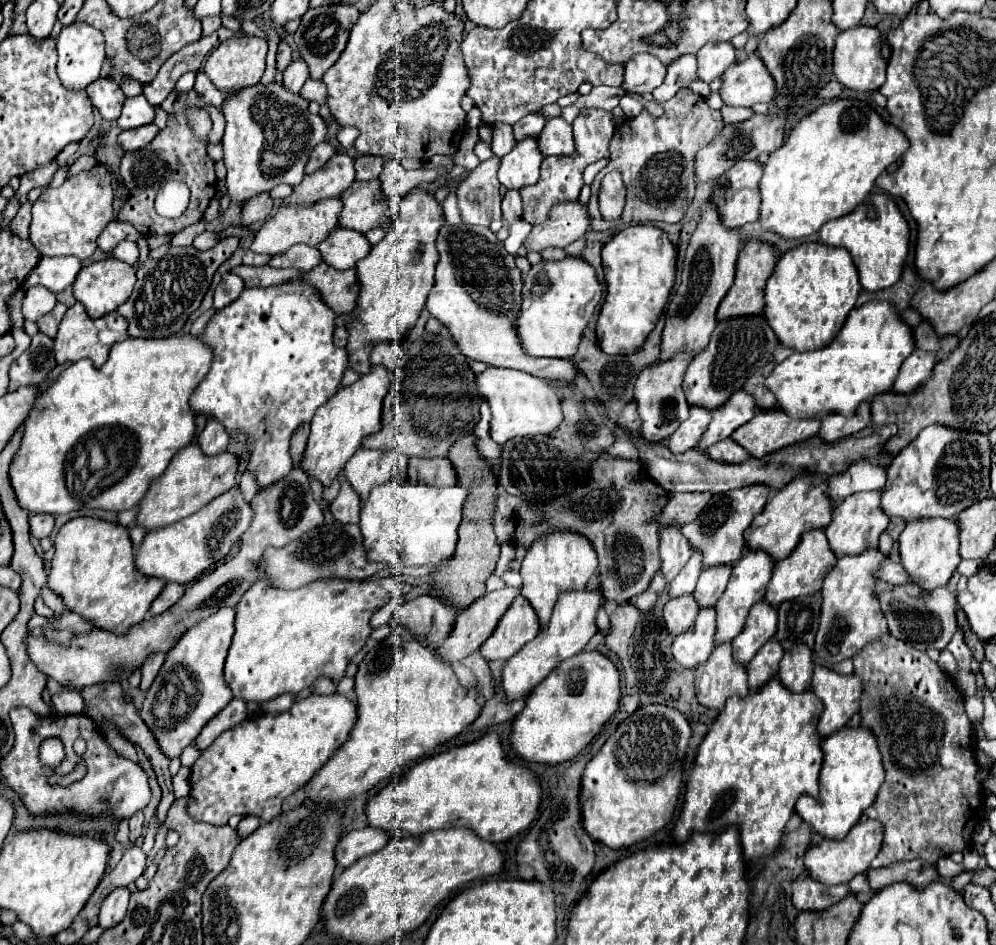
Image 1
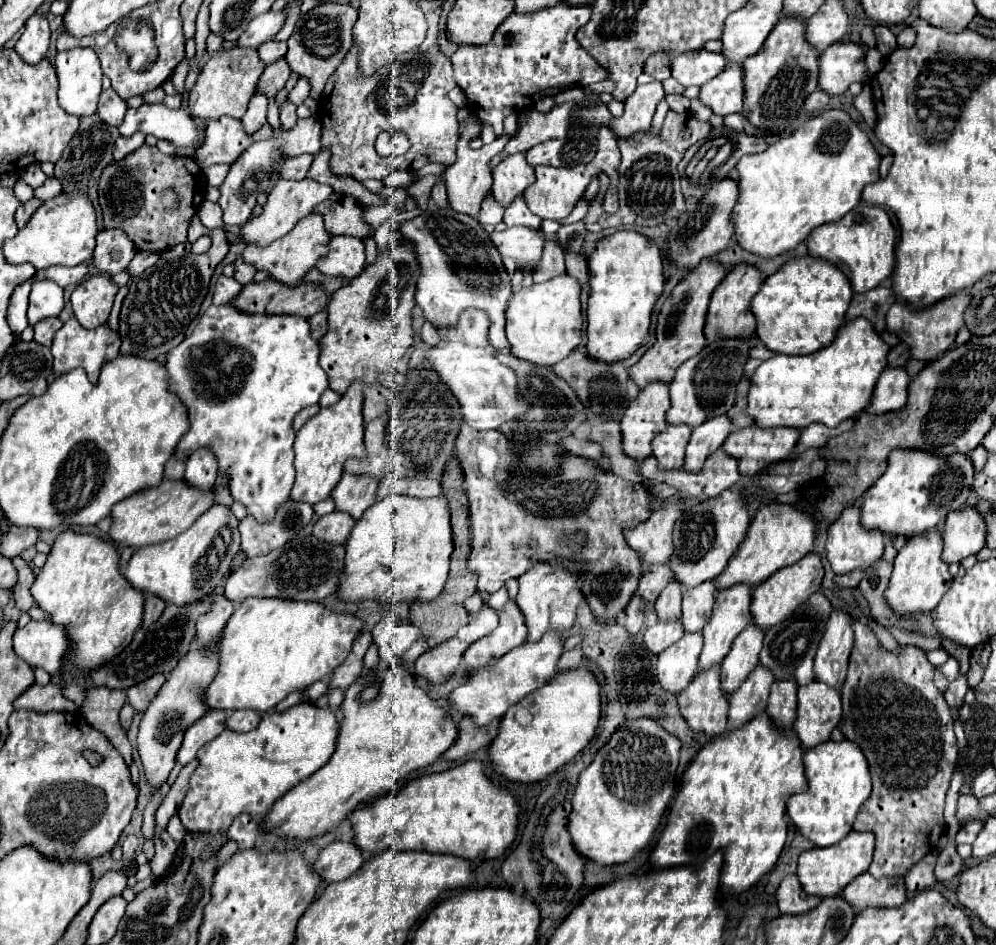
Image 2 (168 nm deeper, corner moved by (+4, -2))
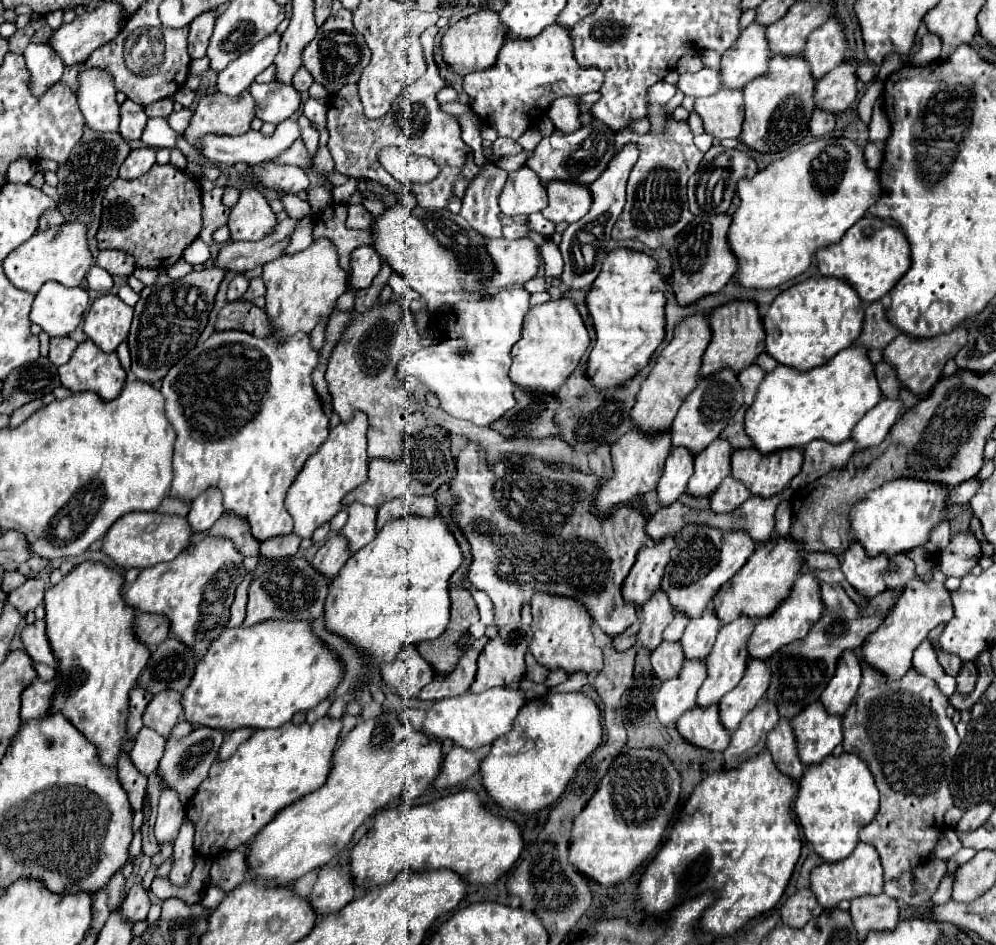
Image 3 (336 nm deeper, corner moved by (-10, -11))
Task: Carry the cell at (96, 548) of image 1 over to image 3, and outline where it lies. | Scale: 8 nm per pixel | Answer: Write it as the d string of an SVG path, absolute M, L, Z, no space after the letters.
M83 561L57 585L47 589L43 603L47 611L47 637L53 653L61 661L51 713L59 711L67 715L97 747L101 761L107 765L117 763L121 749L131 751L133 747L133 741L125 739L129 691L137 685L137 677L151 655L147 647L135 643L135 635L131 635L135 611L131 611L121 595L123 583L125 577L121 569Z

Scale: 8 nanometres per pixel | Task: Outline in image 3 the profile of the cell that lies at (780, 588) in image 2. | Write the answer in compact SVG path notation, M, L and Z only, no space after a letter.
M807 571L799 577L799 581L795 581L789 597L783 599L781 605L771 615L757 621L757 625L751 633L751 639L749 639L749 657L769 659L783 645L803 639L821 613L823 613L823 601L819 595L819 579L815 577L813 571Z

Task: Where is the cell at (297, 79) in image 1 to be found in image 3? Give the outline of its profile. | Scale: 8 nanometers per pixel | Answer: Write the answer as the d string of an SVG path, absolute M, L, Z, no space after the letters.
M299 137L283 155L279 155L279 159L275 159L275 163L285 163L285 165L299 165L299 167L307 167L309 155L307 155L307 147L303 143L303 139Z

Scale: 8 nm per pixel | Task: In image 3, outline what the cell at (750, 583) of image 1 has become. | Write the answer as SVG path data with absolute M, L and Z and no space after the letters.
M739 617L739 619L731 621L729 625L721 627L711 653L705 659L707 679L699 689L697 705L707 707L707 705L713 705L713 703L719 703L719 699L741 681L741 677L745 673L745 665L747 665L747 635L751 635L751 627L755 627L755 623L757 621L751 619L751 617Z

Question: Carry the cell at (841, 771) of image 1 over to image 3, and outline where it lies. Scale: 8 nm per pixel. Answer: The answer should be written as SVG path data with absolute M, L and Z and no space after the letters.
M829 755L823 763L805 769L799 781L799 793L793 805L813 851L829 863L843 861L859 843L859 831L875 817L879 809L879 791L869 767L857 755Z

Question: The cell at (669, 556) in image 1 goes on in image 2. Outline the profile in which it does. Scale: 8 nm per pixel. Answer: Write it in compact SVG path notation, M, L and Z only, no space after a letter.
M661 564L661 566L653 566L651 572L643 574L639 578L639 586L637 586L637 594L645 600L645 604L655 604L657 596L661 594L661 590L671 582L669 578L669 564Z

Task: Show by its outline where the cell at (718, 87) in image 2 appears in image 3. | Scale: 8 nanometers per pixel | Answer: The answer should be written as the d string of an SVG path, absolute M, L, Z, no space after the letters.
M721 89L715 95L695 99L695 111L701 115L705 133L715 139L739 137L743 127L743 91Z

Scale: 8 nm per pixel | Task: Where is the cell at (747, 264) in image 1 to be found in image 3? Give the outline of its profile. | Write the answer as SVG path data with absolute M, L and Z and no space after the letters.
M729 301L721 307L715 307L711 313L711 331L713 339L703 355L703 367L701 375L707 377L723 367L731 367L733 371L743 371L749 367L757 355L761 355L765 349L765 329L763 321L759 317L759 307L755 301Z

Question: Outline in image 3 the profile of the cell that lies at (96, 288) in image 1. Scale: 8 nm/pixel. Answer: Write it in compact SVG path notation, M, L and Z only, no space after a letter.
M107 293L93 301L83 319L83 331L95 345L99 345L101 351L111 353L129 335L131 319L133 309L117 295Z

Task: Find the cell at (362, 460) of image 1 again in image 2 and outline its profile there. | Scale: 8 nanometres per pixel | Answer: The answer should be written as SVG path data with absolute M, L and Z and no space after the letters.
M343 474L341 482L335 486L331 498L335 502L335 510L347 512L353 520L359 520L363 512L375 504L379 482L373 478L353 478L351 474Z

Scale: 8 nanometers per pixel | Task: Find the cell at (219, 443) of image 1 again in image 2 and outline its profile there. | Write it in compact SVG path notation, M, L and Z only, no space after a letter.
M199 450L197 454L189 456L187 468L183 474L183 480L189 486L199 488L201 492L207 492L215 486L215 478L217 478L217 458L213 458L209 450Z

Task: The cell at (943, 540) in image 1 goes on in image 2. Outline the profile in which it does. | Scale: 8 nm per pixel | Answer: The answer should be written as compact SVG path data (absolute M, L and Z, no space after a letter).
M929 530L925 534L919 534L917 538L909 538L903 550L899 550L893 566L893 574L889 580L889 586L885 590L885 602L895 612L895 616L903 618L909 614L929 614L937 608L943 594L951 586L951 574L947 570L947 564L941 562L941 536L939 530Z

